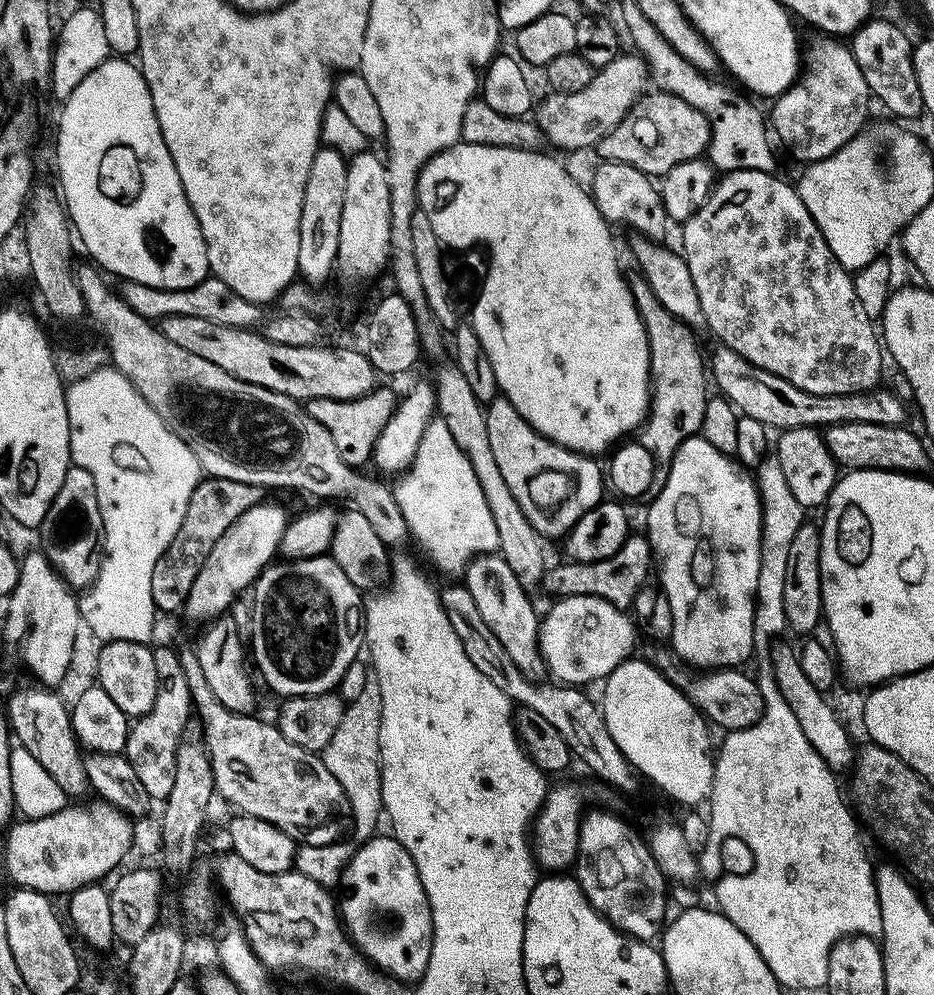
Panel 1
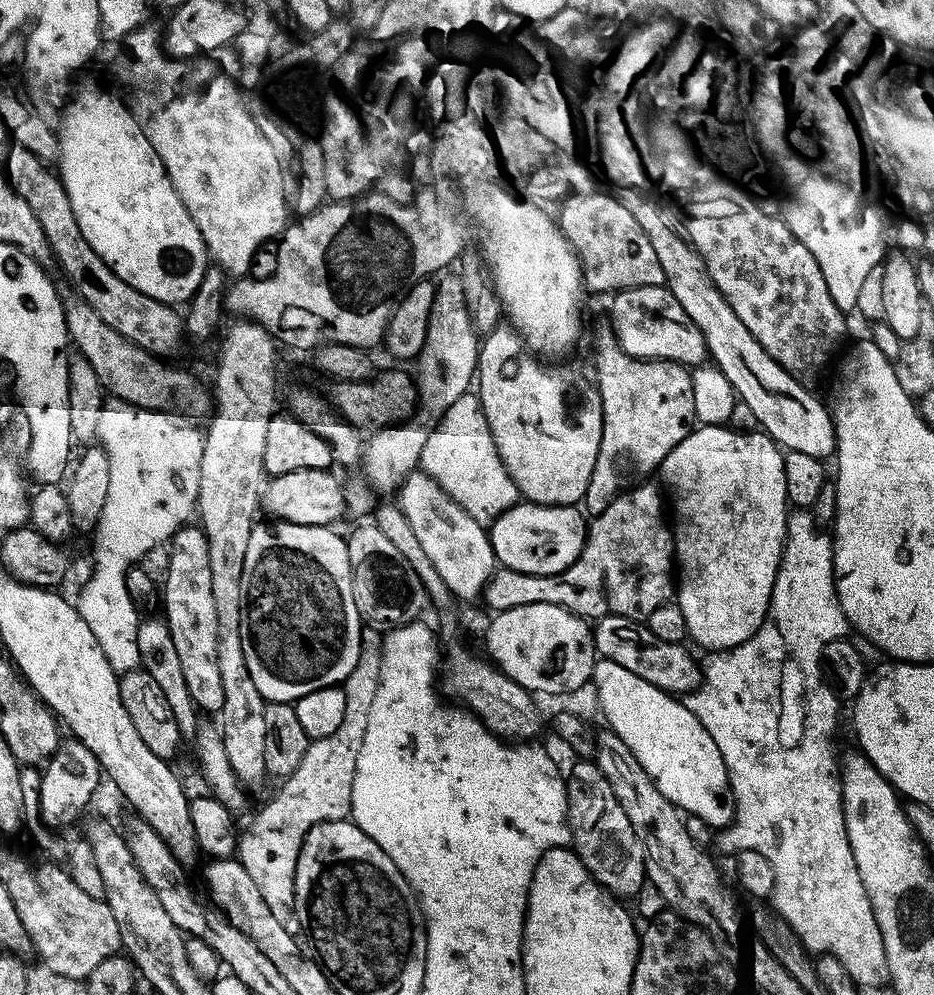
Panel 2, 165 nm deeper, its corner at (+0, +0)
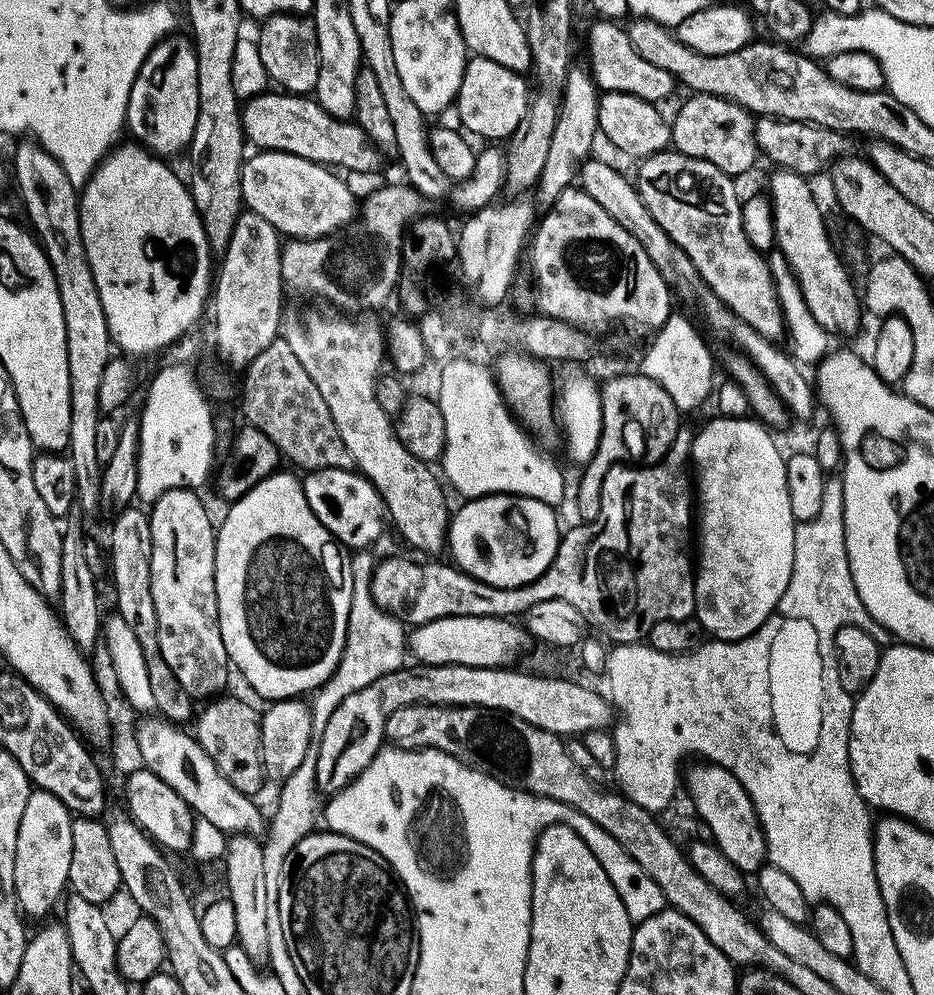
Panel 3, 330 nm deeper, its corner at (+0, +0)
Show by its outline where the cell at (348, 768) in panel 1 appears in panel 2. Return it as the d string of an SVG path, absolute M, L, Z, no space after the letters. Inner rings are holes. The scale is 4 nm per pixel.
M364 628L360 634L360 653L358 662L354 662L354 670L344 679L343 689L346 696L346 714L339 723L338 730L328 737L313 739L304 752L302 762L293 773L283 781L284 784L276 792L276 797L261 810L260 816L256 817L248 836L248 841L243 841L238 859L243 864L258 885L266 906L277 919L287 933L297 935L300 922L292 914L294 900L298 898L296 891L297 862L300 858L301 846L304 844L304 836L316 824L330 822L331 820L347 820L352 811L352 787L354 786L354 770L358 766L358 750L362 750L362 738L366 735L366 721L370 718L370 706L374 702L374 694L378 691L378 674L382 670L382 643L381 633L375 632L372 628Z

